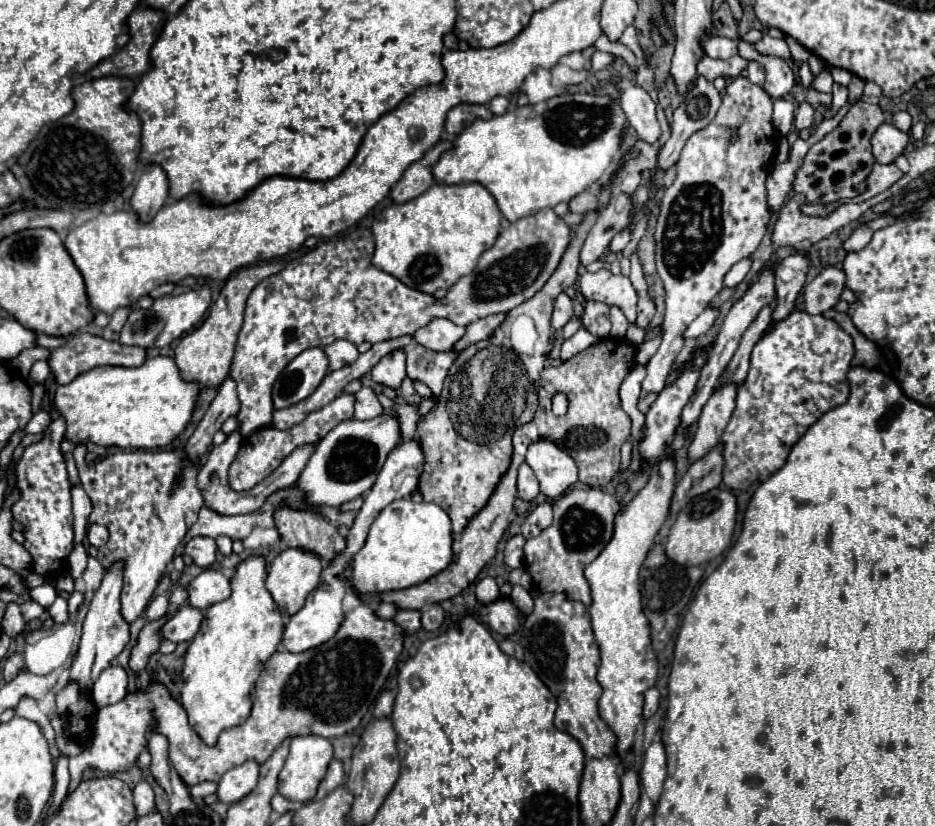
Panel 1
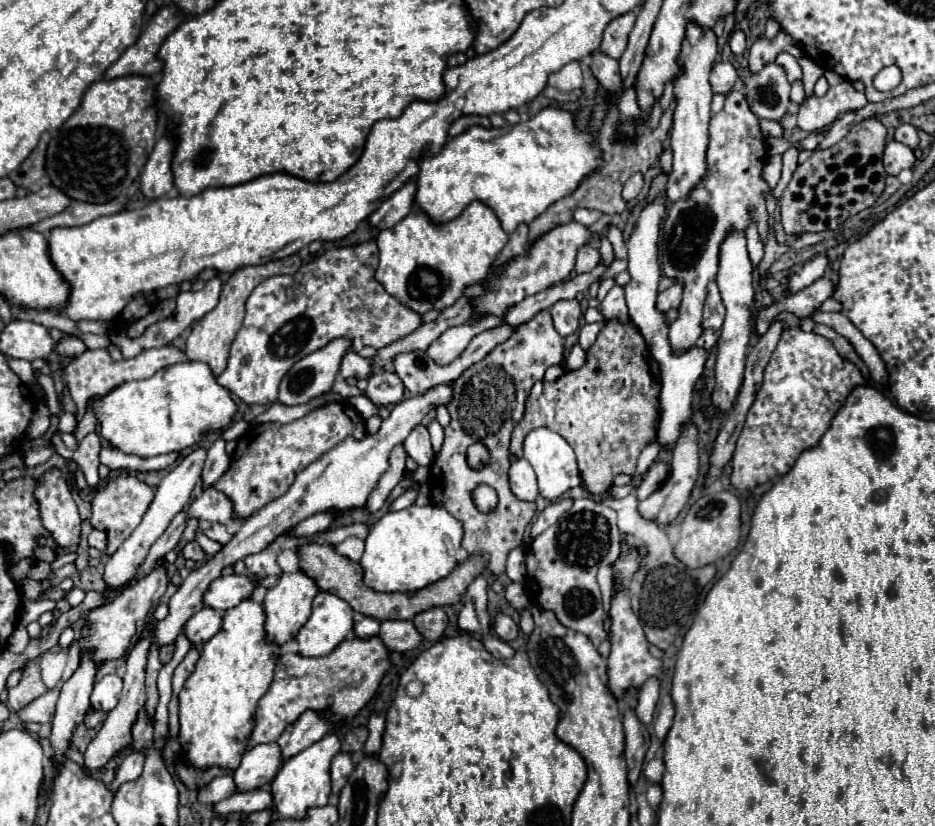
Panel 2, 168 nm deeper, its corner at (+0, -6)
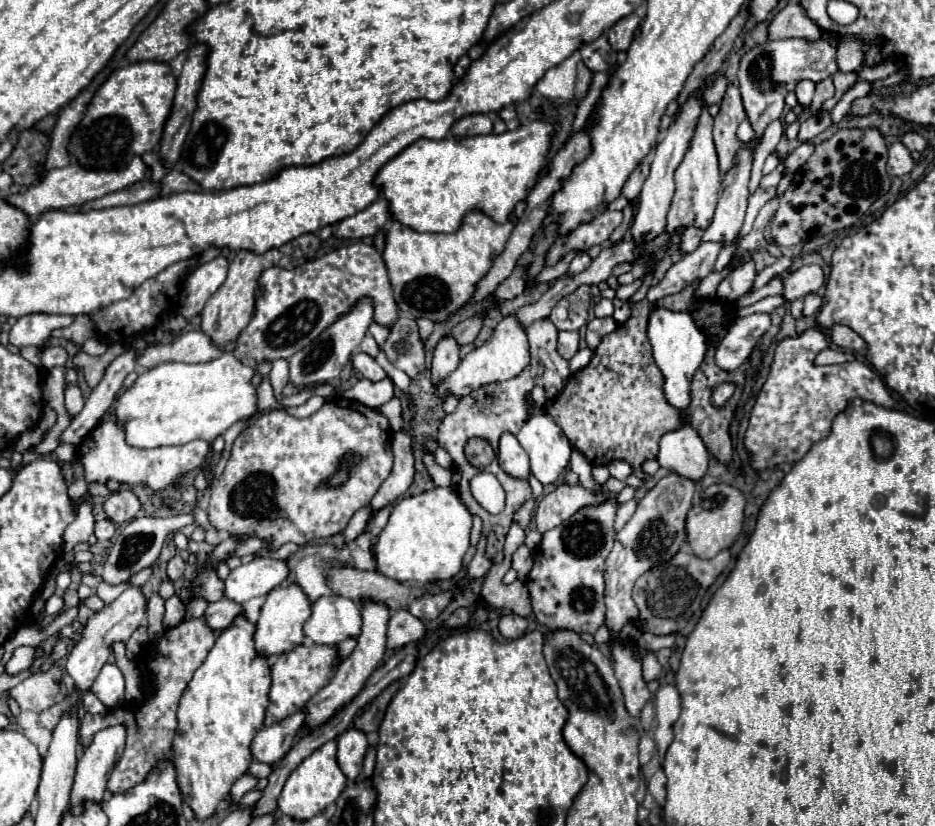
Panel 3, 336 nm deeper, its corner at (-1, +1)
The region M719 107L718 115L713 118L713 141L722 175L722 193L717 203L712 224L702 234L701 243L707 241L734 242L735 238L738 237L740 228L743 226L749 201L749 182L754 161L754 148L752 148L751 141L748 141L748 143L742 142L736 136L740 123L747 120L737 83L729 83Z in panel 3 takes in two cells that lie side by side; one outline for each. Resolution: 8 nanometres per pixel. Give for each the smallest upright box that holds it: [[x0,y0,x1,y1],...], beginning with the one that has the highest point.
[[713,83,752,175],[701,147,754,243]]

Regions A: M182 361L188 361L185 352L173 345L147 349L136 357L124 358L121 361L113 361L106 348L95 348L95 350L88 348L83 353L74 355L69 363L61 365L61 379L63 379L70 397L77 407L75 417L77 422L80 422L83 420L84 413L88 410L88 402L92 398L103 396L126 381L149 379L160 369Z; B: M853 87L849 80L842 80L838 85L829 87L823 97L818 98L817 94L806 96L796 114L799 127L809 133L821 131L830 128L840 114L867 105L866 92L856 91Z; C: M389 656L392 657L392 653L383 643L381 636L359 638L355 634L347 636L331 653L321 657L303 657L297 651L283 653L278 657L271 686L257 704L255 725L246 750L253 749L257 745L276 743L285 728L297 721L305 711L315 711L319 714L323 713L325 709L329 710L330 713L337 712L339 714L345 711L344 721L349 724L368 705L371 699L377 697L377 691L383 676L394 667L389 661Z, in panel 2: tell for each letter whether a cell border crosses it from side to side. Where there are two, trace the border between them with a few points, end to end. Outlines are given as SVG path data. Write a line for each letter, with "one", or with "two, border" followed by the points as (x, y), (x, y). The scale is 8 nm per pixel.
A: one
B: one
C: one

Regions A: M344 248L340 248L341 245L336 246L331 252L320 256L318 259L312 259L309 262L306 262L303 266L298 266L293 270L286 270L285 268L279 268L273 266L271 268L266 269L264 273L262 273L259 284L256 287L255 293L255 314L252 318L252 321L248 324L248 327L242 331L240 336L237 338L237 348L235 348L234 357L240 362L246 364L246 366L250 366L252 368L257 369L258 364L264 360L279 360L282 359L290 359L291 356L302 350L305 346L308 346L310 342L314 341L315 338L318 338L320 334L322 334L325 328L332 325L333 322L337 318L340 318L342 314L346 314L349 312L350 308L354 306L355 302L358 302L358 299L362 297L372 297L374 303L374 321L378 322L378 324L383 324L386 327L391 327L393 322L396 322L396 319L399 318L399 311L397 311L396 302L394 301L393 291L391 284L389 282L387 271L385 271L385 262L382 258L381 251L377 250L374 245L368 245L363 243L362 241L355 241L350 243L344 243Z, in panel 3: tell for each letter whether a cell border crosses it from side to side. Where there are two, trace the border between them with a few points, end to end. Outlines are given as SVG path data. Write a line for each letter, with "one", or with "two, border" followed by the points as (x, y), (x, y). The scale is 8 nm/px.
A: one

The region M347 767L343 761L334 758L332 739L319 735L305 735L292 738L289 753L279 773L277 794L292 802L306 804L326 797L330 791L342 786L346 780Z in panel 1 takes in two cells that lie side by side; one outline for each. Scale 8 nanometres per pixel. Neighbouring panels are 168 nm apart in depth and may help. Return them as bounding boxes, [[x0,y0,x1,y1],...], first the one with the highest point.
[[277,735,334,804],[314,758,347,800]]

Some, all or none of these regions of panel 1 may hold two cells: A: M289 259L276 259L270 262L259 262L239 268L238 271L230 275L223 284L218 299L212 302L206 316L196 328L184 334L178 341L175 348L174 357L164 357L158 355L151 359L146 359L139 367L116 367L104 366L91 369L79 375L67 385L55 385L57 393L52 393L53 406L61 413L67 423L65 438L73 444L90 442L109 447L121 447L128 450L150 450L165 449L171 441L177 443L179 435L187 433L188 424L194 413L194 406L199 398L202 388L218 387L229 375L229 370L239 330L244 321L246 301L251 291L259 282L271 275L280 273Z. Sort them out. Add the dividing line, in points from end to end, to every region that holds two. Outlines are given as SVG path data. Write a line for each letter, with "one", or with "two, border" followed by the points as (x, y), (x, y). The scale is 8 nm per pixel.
A: two, border (174, 357), (180, 373), (187, 380), (195, 380), (201, 388)

